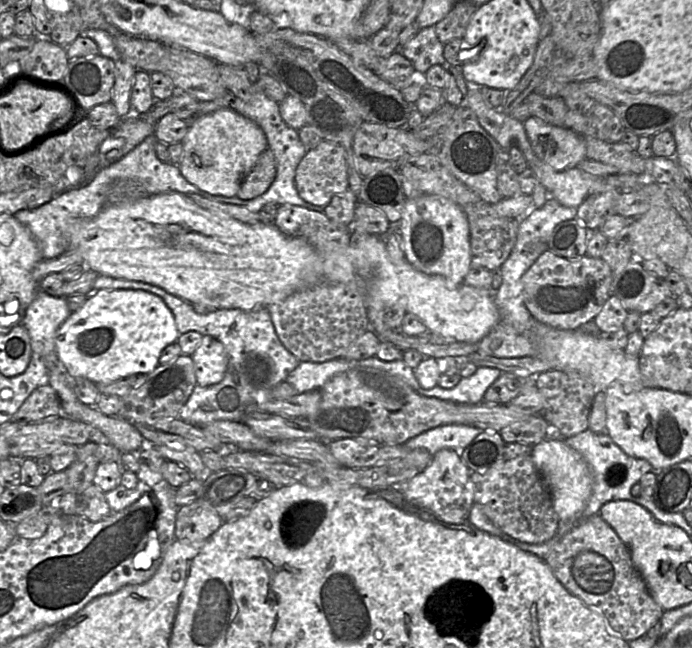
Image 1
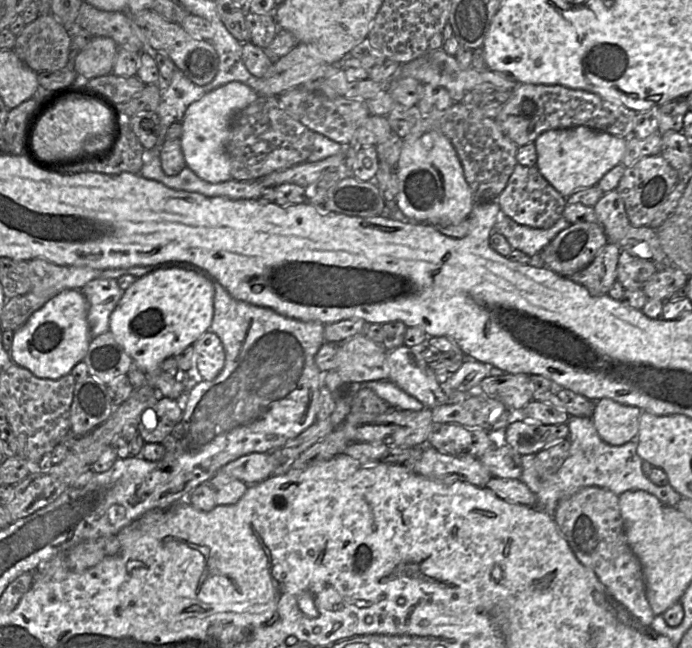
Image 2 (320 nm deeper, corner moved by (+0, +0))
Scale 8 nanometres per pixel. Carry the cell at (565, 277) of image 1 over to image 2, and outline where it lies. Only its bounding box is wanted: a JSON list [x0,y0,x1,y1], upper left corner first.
[569,242,619,295]

